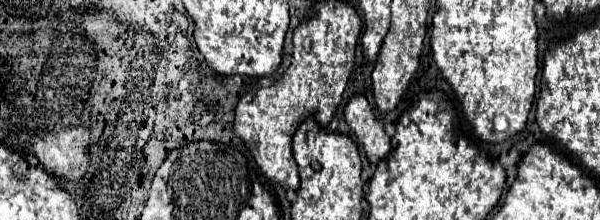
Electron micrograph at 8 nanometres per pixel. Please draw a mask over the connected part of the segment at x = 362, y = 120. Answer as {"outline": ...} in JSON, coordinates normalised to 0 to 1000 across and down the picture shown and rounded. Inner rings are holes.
{"outline":[[[607,436],[583,445],[573,491],[573,545],[607,682],[613,736],[627,755],[650,691],[650,627],[643,618],[637,564],[623,536],[623,500],[617,491],[613,455]]]}

